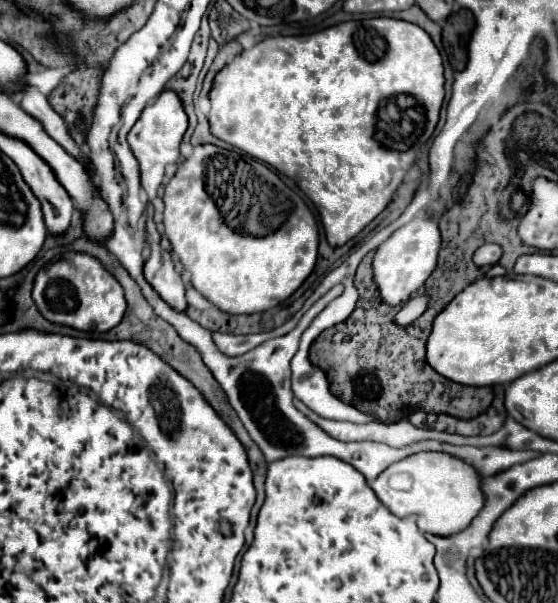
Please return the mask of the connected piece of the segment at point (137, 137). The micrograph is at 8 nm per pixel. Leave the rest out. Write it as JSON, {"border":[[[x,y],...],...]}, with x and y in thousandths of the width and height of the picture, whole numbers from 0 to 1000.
{"border":[[[292,151],[274,174],[256,181],[256,194],[249,194],[249,201],[238,207],[228,231],[231,231],[238,257],[249,267],[253,307],[263,317],[267,333],[274,333],[281,327],[285,307],[296,290],[296,274],[321,267],[321,240],[324,240],[324,231],[335,217],[335,207],[339,207],[335,187],[332,187],[328,171],[321,167],[321,158],[314,151]]]}

